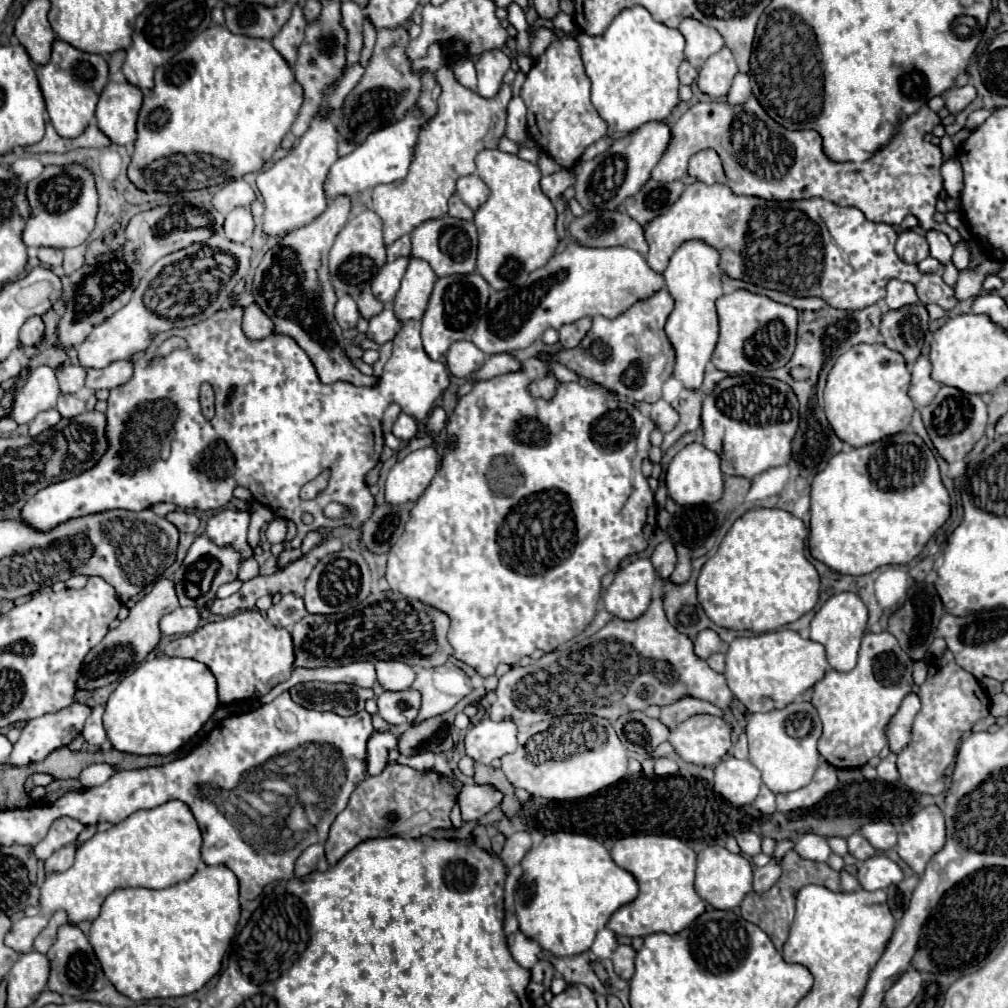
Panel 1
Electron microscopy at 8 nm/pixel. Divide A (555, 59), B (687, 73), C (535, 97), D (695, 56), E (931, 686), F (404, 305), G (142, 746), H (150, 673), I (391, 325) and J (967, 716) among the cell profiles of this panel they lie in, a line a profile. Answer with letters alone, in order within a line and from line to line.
A C
B
D
E J
F
G H
I

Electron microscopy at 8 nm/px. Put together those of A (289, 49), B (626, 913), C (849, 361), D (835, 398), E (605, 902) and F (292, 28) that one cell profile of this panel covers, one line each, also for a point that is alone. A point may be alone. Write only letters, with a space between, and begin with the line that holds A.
A F
B
C D
E

